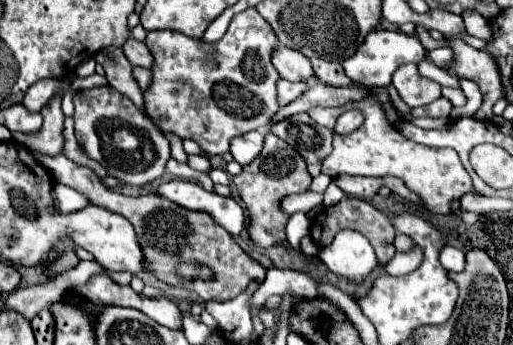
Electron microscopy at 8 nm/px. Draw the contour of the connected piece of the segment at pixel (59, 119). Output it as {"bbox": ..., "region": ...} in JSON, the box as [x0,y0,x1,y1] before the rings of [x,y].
{"bbox":[18,97,65,155],"region":[[[61,97],[51,101],[47,109],[43,109],[43,127],[37,133],[18,133],[18,143],[30,150],[47,155],[61,153],[65,145],[63,136],[63,111],[61,111]]]}

